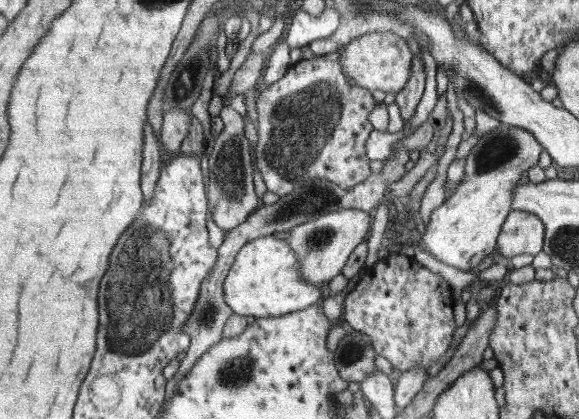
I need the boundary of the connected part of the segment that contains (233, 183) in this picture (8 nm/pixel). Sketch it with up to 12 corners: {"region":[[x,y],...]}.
{"region":[[223,107],[208,161],[209,213],[245,223],[255,193],[243,115]]}

